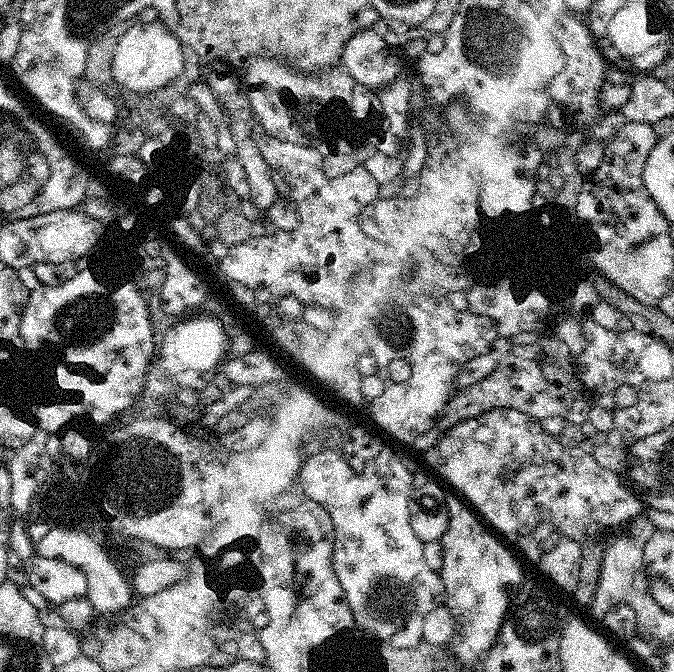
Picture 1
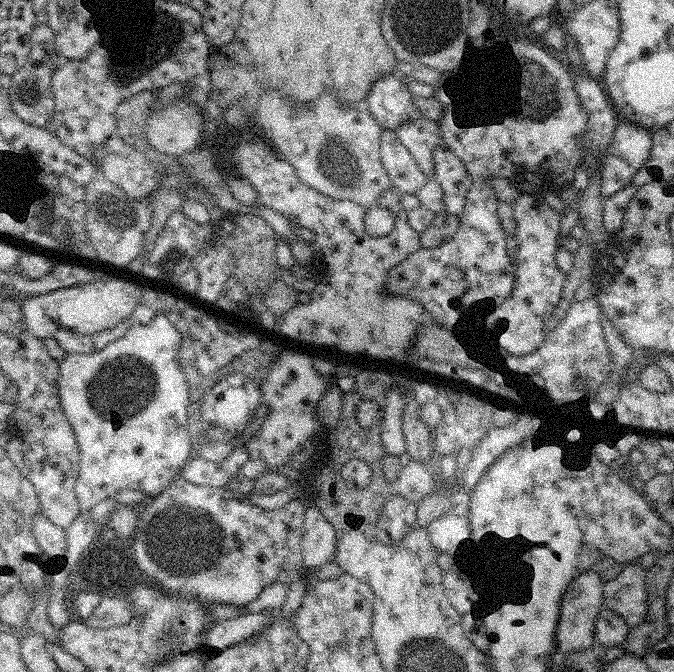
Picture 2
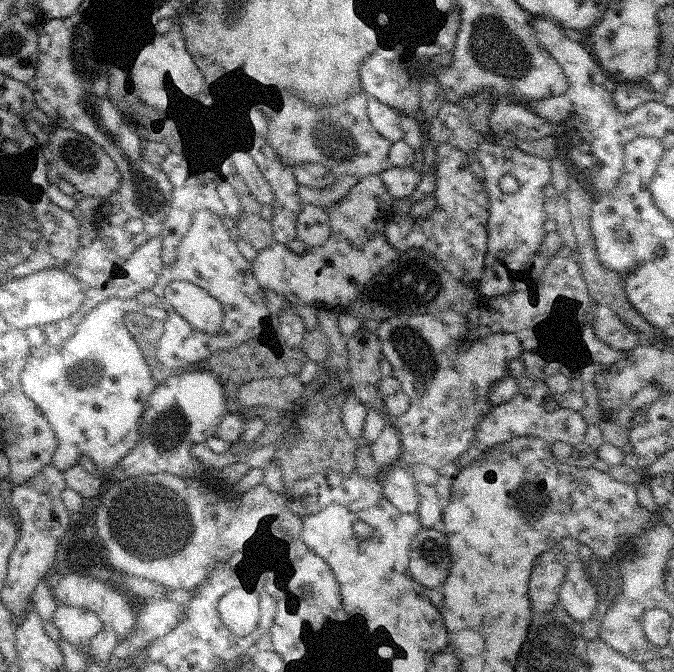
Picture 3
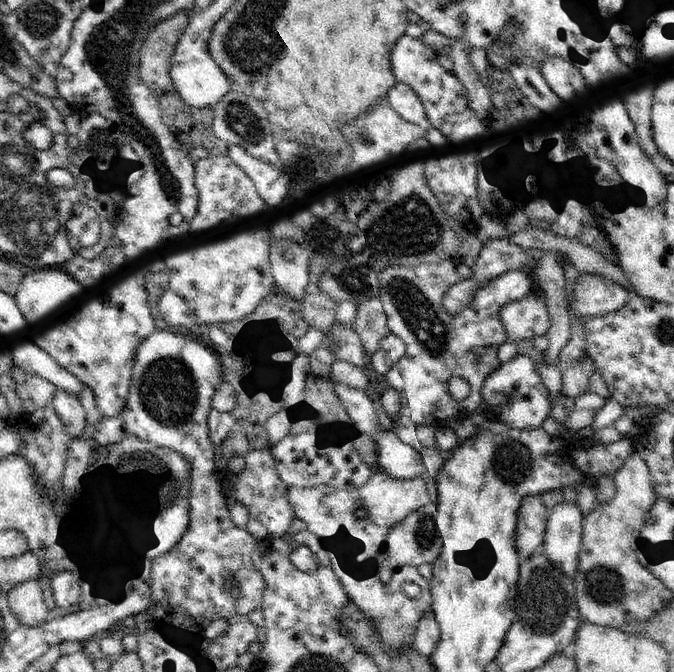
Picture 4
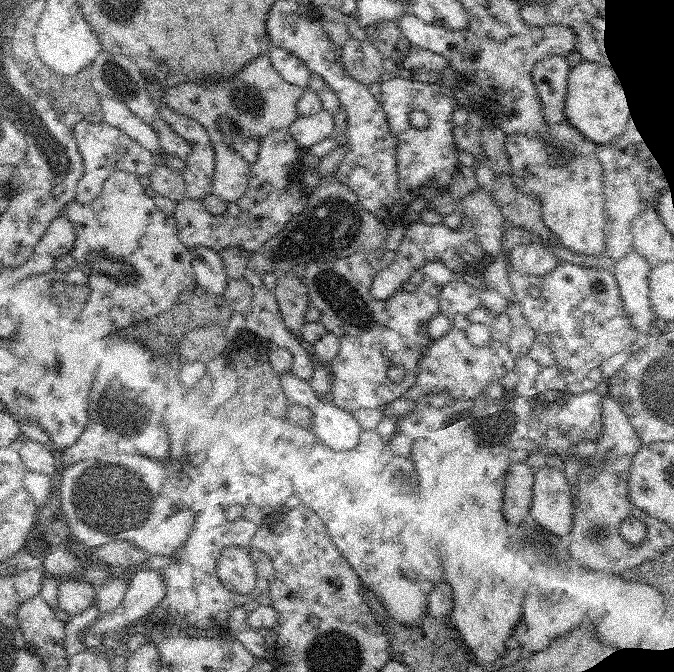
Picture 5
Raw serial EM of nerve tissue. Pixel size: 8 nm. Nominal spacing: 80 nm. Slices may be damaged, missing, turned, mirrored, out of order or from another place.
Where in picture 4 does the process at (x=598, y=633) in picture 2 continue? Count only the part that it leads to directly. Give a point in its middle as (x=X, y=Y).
(x=564, y=537)

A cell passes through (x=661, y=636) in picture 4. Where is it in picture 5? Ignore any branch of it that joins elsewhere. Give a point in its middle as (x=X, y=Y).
(x=671, y=573)

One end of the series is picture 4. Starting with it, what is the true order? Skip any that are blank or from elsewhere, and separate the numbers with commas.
4, 5, 3, 1, 2

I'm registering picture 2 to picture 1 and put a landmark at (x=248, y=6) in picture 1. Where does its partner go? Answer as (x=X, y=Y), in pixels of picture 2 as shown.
(x=275, y=68)

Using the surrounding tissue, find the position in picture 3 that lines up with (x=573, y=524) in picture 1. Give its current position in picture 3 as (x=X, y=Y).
(x=598, y=540)

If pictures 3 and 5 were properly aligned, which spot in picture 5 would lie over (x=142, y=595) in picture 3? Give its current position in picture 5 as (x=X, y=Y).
(x=138, y=563)

